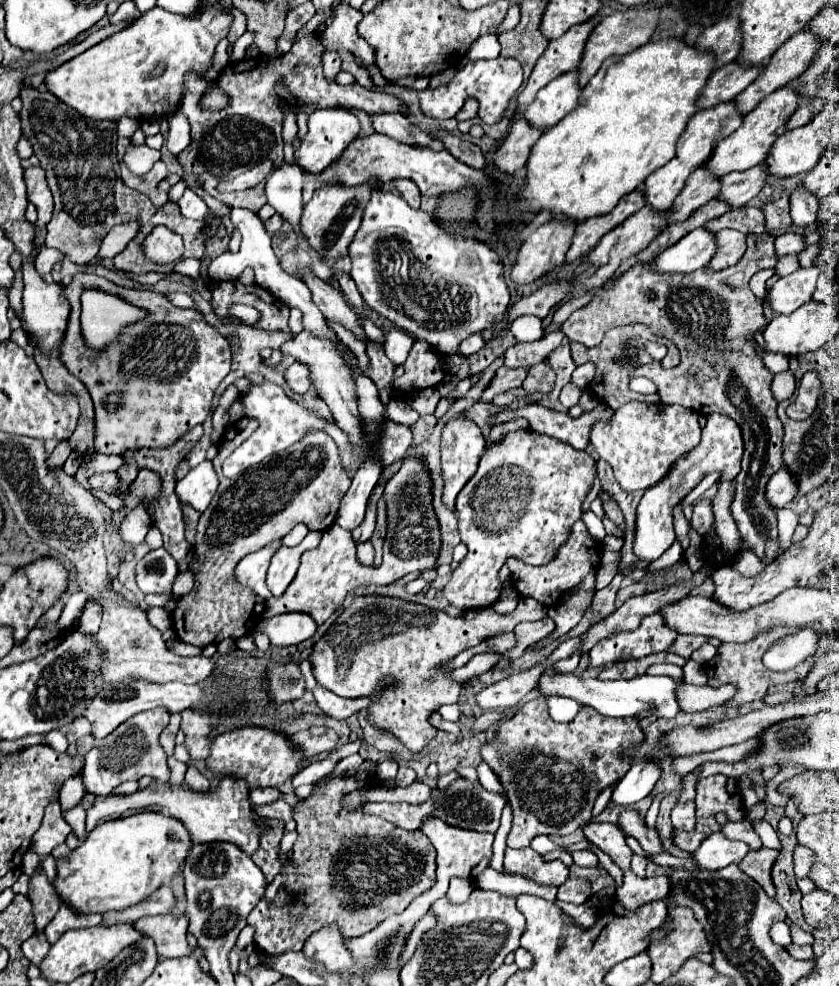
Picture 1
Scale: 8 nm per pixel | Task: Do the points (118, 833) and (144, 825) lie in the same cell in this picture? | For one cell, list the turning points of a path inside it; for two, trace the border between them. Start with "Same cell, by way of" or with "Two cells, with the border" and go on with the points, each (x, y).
Same cell, by way of (132, 833)

